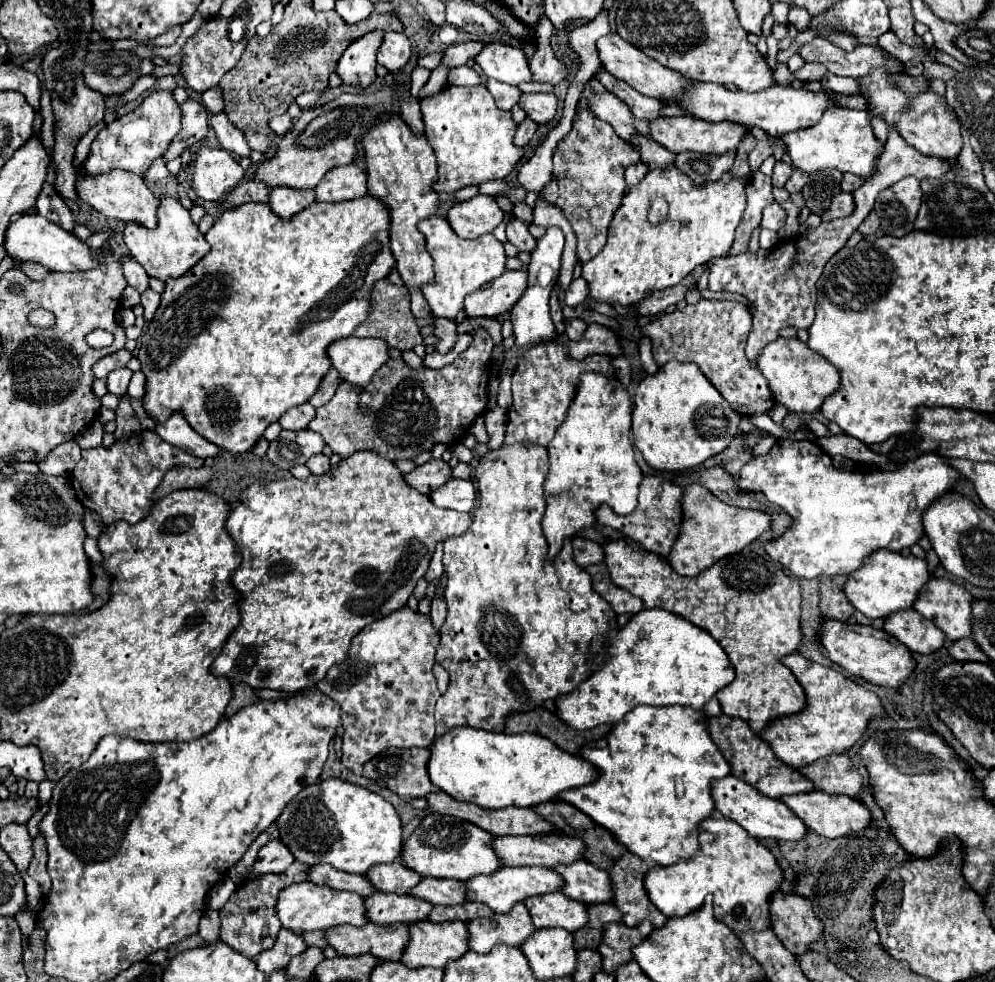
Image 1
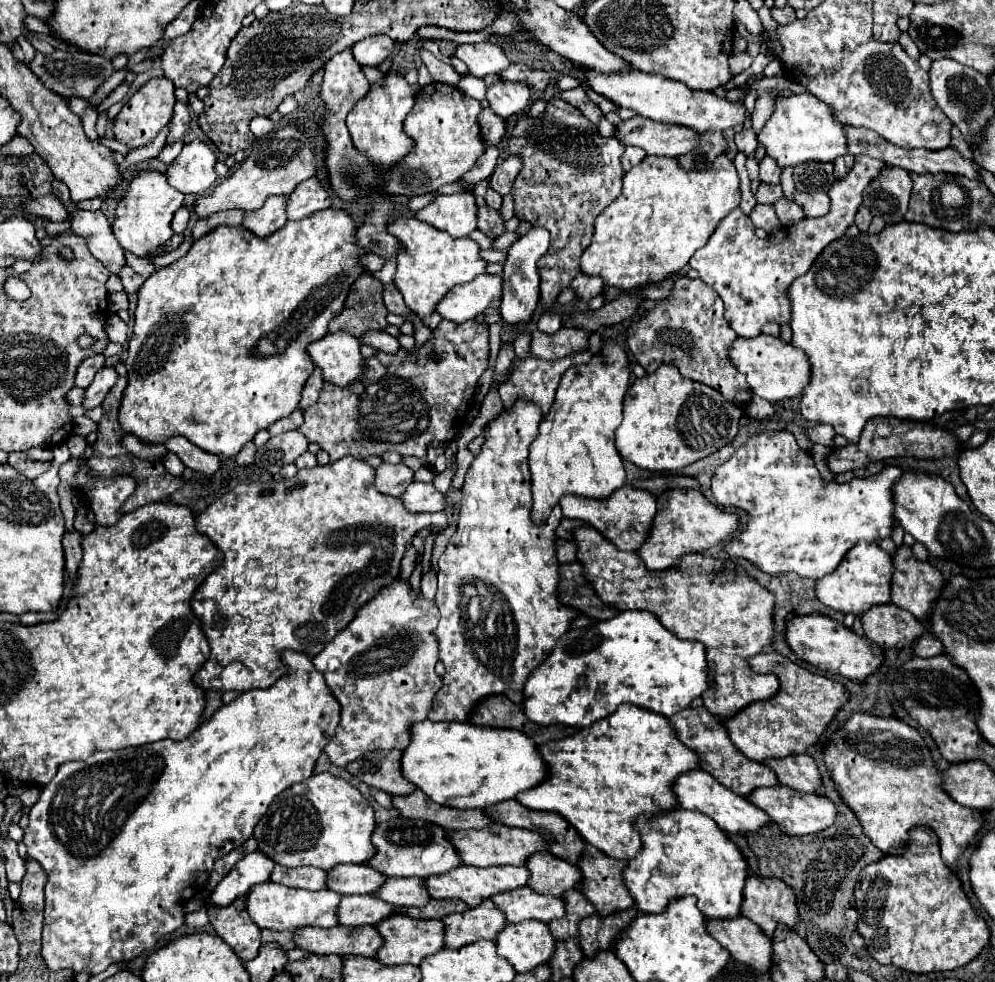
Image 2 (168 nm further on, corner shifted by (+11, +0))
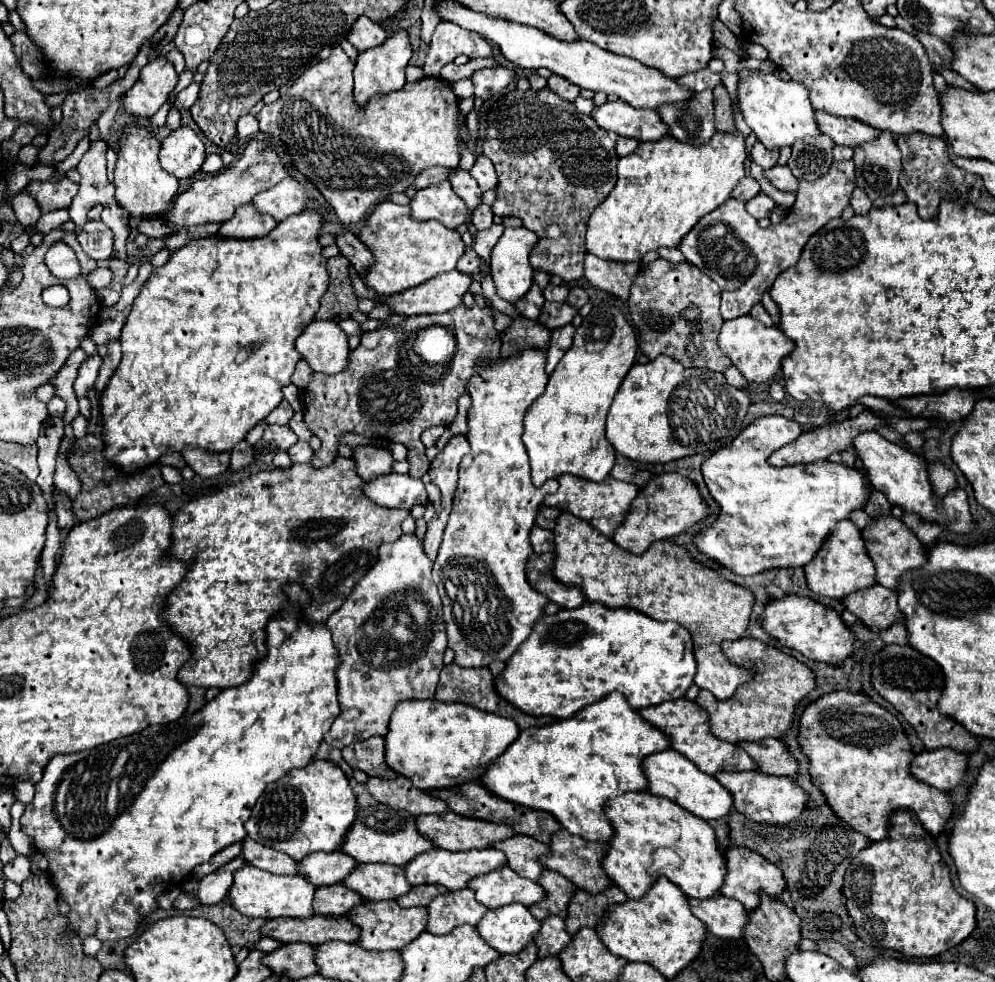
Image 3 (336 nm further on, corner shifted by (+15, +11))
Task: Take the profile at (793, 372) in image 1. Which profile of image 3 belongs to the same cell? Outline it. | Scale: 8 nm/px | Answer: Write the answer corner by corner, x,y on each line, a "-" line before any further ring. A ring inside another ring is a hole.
750,315
736,317
732,321
724,321
718,345
726,357
730,357
732,365
746,377
750,383
768,383
776,371
780,369
780,361
794,349
794,343
776,327
766,327

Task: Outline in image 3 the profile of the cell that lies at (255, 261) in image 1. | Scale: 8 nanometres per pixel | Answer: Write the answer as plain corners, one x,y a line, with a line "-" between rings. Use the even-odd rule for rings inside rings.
302,211
296,217
286,217
266,237
260,237
260,239
242,241
242,239
208,237
206,241
190,241
184,249
178,249
176,253
172,253
170,261
164,267
154,269
152,277
144,283
140,295
134,299
132,311
130,311
126,325
122,329
122,335
120,335
122,361
100,397
100,415
102,415
100,421
102,421
102,439
104,439
106,461
110,461
116,469
120,469
124,473
134,473
138,469
156,465
160,461
160,457
170,449
176,453
180,453
186,447
198,447
198,449
210,451
210,453
232,451
236,443
244,441
246,433
254,425
264,421
266,415
272,413
280,405
282,387
290,383
296,361
300,361
300,353
296,351
294,341
304,331
304,327
310,321
314,321
316,309
320,307
320,297
324,295
324,289
328,289
326,259
320,255
322,247
318,245
320,227
322,227
322,217
316,211

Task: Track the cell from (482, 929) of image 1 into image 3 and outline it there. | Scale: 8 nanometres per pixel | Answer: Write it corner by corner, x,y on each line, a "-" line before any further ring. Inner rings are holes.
466,887
460,891
448,891
440,897
434,897
428,907
428,927
426,931
432,935
450,933
456,925
476,925
484,913
488,911
474,899
474,893

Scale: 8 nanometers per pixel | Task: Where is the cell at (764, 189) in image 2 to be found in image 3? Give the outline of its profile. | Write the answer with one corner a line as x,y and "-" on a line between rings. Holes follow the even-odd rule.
746,175
746,177
736,185
736,189
732,191
730,197
732,197
732,199
738,199
738,201
750,201
752,197
758,195
758,191
760,191
758,181
756,181
754,177

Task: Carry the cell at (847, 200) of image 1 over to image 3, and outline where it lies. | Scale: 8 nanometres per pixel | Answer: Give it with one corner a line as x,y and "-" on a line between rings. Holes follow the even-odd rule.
774,165
772,169
764,171
764,177
780,191
796,191
798,179
792,175
792,171
786,165

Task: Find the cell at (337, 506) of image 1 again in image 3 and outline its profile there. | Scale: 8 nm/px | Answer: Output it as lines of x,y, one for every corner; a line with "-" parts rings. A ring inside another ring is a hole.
336,459
332,465
322,467
322,469
312,469
312,465
292,465
288,469
274,469
274,471
264,471
258,475
252,475
244,481
240,481
238,485
228,485
222,491
214,493
214,495
204,495
196,501
186,503
172,519
172,545
168,549
170,557
184,557
184,561
192,561
194,557
194,565
188,567
184,579
180,581
180,585
168,595
164,609
160,611
160,619
168,623
168,627
172,629
172,633
184,637
184,641
192,647
192,659
178,671
178,681
186,687
196,685
196,687
218,687
218,689
228,689
228,687
236,687
242,685
244,681
250,679
252,675
252,663
258,657
266,655
266,625
270,621
272,615
276,615
284,605
286,605
286,597
284,591
280,589
284,583
304,583
310,593
312,593
312,603
306,607
306,615
310,617
312,623
322,623
326,621
336,609
342,607
342,603
346,601
346,597
350,595
350,591
354,589
354,585
360,581
360,577
376,563
378,557
378,547
382,543
388,541
396,541
402,535
400,523
410,515
410,511
406,509
384,509
378,507
372,501
366,501
364,493
362,493
362,485
364,481
356,475
356,467
352,459

